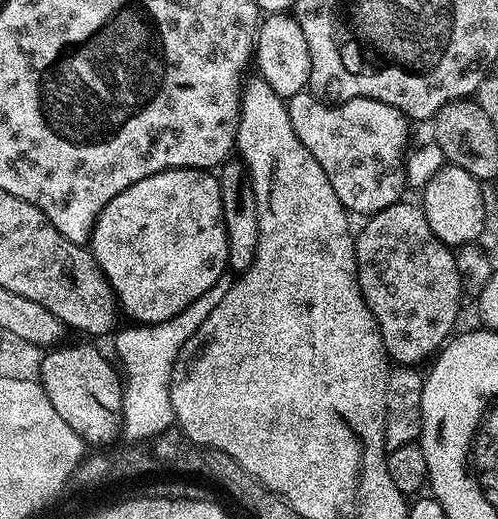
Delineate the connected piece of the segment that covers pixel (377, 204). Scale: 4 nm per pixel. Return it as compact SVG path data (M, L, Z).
M309 92L292 96L286 102L286 107L288 116L292 120L292 128L296 128L296 136L300 136L300 144L304 144L304 148L308 148L308 152L316 156L316 164L324 168L324 176L328 176L328 184L332 184L336 196L340 196L342 205L351 215L369 216L403 201L402 189L407 189L408 186L406 137L410 134L411 126L405 114L380 100L353 98L347 102L327 104L323 99L316 98Z

